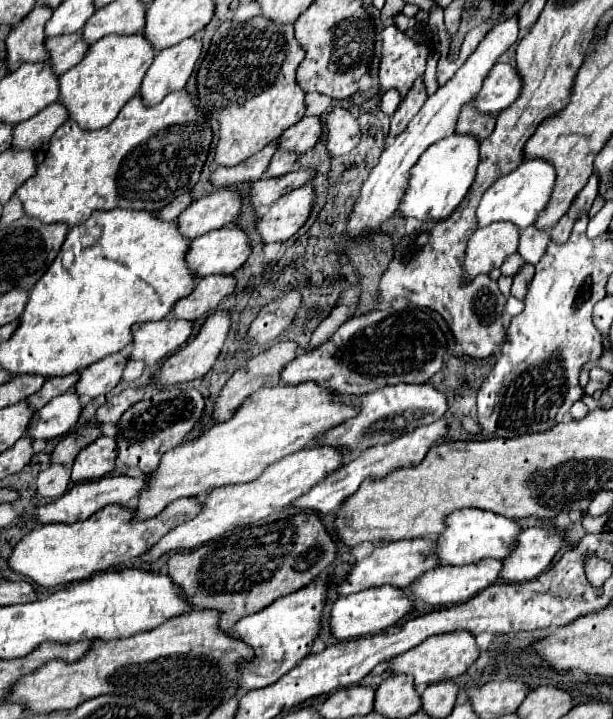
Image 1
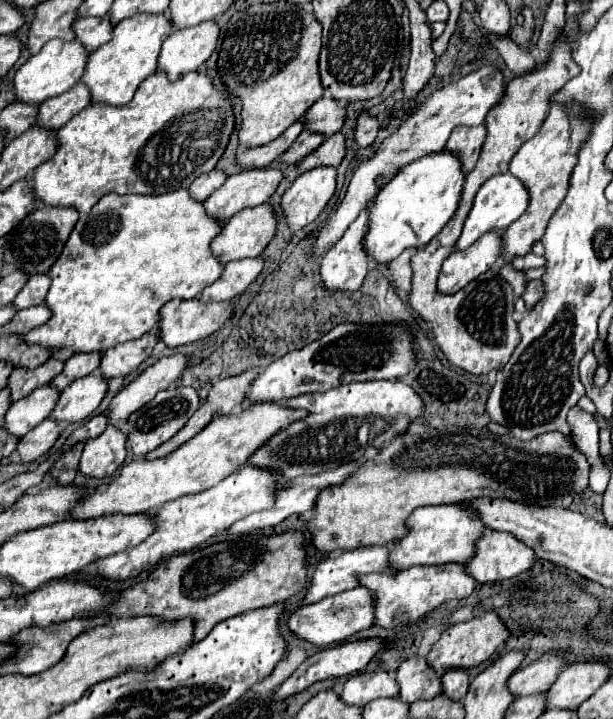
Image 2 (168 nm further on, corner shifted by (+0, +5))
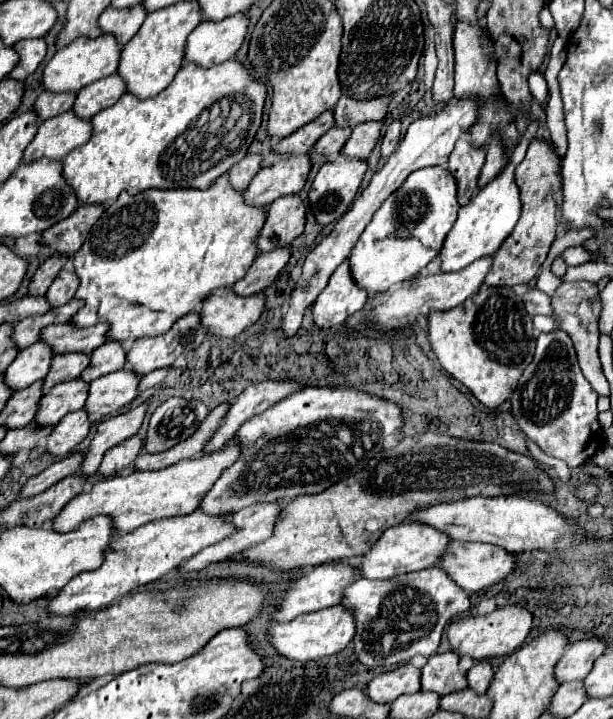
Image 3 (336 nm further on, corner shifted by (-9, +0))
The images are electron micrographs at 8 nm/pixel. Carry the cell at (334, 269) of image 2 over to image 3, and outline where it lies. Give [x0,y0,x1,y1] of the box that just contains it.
[313,259,367,329]

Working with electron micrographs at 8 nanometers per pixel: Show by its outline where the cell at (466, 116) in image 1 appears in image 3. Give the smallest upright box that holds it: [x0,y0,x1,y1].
[449,137,485,205]

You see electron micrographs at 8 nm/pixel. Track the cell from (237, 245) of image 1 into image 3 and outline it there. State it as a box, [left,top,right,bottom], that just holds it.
[259,195,305,251]

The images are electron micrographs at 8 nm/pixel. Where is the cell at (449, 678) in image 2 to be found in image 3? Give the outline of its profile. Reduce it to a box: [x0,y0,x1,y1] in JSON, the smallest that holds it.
[467,661,493,693]

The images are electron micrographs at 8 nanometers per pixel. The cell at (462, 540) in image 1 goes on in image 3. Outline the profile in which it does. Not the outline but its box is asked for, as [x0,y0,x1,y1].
[355,523,449,579]

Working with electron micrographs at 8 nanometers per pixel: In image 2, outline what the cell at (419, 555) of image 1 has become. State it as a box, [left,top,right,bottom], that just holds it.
[304,546,396,604]

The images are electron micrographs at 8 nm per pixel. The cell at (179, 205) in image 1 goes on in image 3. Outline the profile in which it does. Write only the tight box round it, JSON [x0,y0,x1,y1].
[229,155,263,189]

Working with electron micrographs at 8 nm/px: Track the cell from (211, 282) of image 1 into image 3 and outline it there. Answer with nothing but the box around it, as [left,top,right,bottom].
[233,247,291,297]

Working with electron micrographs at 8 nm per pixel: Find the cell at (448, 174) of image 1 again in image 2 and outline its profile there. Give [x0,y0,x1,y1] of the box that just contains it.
[364,148,464,264]

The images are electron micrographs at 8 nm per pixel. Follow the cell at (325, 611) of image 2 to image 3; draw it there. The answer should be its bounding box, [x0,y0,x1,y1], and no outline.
[267,605,355,661]

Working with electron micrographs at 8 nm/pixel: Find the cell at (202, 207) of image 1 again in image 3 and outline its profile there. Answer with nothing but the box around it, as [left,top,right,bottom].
[245,157,311,205]

